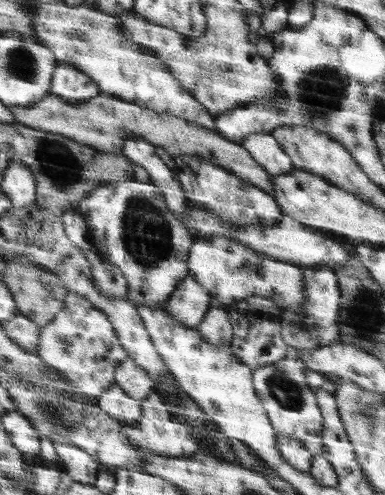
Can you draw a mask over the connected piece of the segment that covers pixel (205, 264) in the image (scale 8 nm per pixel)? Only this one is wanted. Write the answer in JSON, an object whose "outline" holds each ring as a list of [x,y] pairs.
{"outline":[[[220,236],[210,238],[197,238],[191,247],[189,256],[190,275],[208,290],[212,301],[221,306],[239,303],[248,296],[270,297],[277,305],[281,305],[281,312],[290,307],[298,306],[306,300],[306,284],[303,268],[294,263],[286,263],[273,257],[258,253],[243,244],[233,243],[230,239]]]}

